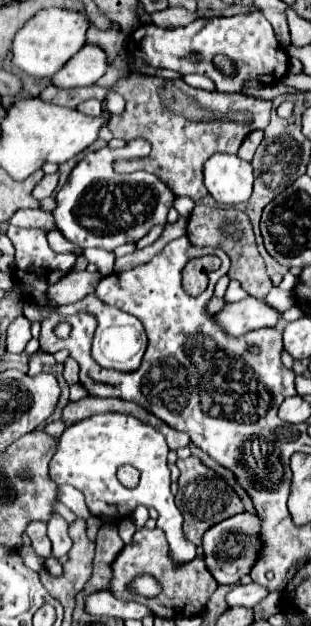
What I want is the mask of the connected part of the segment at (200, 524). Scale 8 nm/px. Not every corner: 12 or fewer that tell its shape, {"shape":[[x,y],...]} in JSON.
{"shape":[[197,456],[177,460],[183,534],[243,512],[237,492]]}

